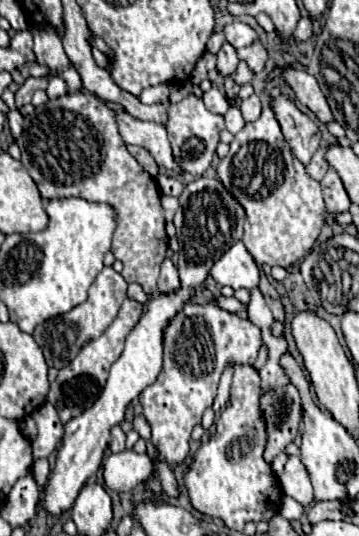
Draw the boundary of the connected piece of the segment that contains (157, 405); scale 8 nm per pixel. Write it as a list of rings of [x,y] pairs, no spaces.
[[[187,302],[169,320],[163,332],[163,368],[157,380],[139,394],[143,416],[151,426],[151,442],[157,448],[159,462],[165,462],[169,468],[185,462],[191,430],[201,422],[205,408],[213,404],[225,362],[253,364],[261,344],[261,330],[253,322],[225,312],[213,302]]]

